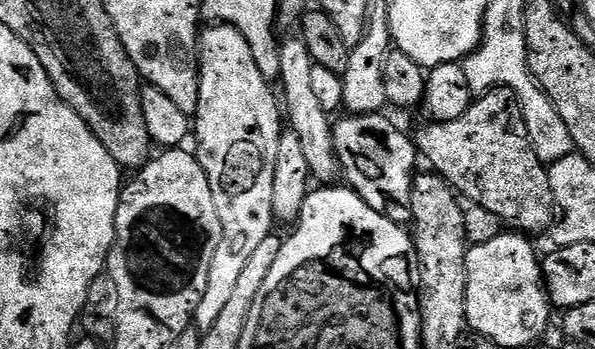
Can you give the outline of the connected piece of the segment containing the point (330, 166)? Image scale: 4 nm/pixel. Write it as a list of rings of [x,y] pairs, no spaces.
[[[302,38],[294,39],[282,41],[279,44],[281,74],[279,75],[278,83],[280,85],[283,84],[281,100],[285,105],[285,116],[289,121],[289,128],[296,131],[298,138],[301,138],[301,145],[302,149],[305,150],[305,159],[308,163],[310,175],[315,180],[316,178],[319,179],[318,183],[320,185],[327,186],[332,182],[338,181],[341,176],[339,160],[335,157],[333,124],[329,119],[329,114],[325,110],[321,110],[321,106],[317,103],[317,98],[314,96],[312,89],[312,75],[316,64],[313,62],[309,50],[305,50],[305,42]]]

